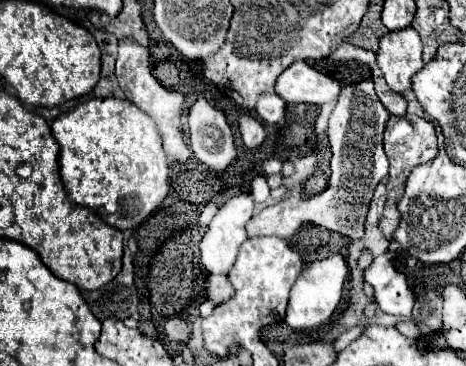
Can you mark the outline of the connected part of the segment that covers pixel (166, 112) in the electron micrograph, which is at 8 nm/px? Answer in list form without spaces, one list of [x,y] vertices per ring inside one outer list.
[[[132,38],[120,40],[118,42],[118,58],[116,58],[116,78],[120,82],[120,88],[126,92],[126,98],[156,122],[156,126],[162,134],[162,140],[164,140],[166,154],[180,162],[186,162],[190,156],[190,150],[186,148],[186,144],[182,140],[182,132],[180,132],[180,108],[184,104],[184,96],[176,94],[172,90],[166,90],[164,86],[158,84],[158,80],[150,72],[148,48],[140,46]]]

